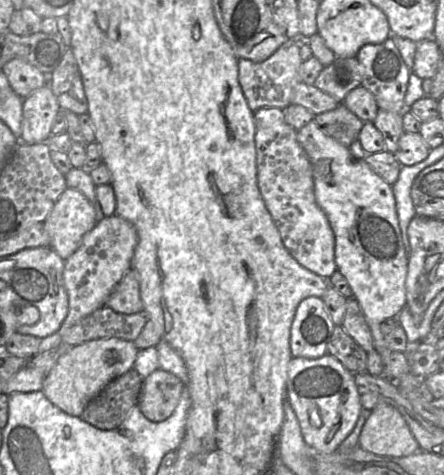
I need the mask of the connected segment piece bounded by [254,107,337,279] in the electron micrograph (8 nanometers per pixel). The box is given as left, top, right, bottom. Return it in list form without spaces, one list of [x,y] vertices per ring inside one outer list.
[[[262,107],[254,112],[257,183],[282,242],[304,268],[330,279],[337,270],[335,235],[314,195],[313,169],[297,141],[297,130],[289,125],[284,110]]]

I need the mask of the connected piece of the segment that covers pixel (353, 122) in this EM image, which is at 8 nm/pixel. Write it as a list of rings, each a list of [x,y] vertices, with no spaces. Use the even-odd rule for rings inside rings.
[[[342,103],[331,111],[314,116],[314,121],[322,132],[348,148],[358,139],[364,124]]]

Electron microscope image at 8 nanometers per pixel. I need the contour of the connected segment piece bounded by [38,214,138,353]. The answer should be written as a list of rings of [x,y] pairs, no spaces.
[[[116,214],[101,218],[83,237],[79,248],[64,262],[63,281],[68,295],[68,314],[58,331],[41,339],[38,353],[46,352],[62,344],[62,338],[67,330],[105,305],[124,273],[131,268],[137,242],[135,227]]]

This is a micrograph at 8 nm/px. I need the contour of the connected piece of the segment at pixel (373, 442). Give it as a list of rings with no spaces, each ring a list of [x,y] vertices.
[[[379,403],[371,410],[358,446],[388,457],[409,456],[421,450],[403,416],[387,403]]]

